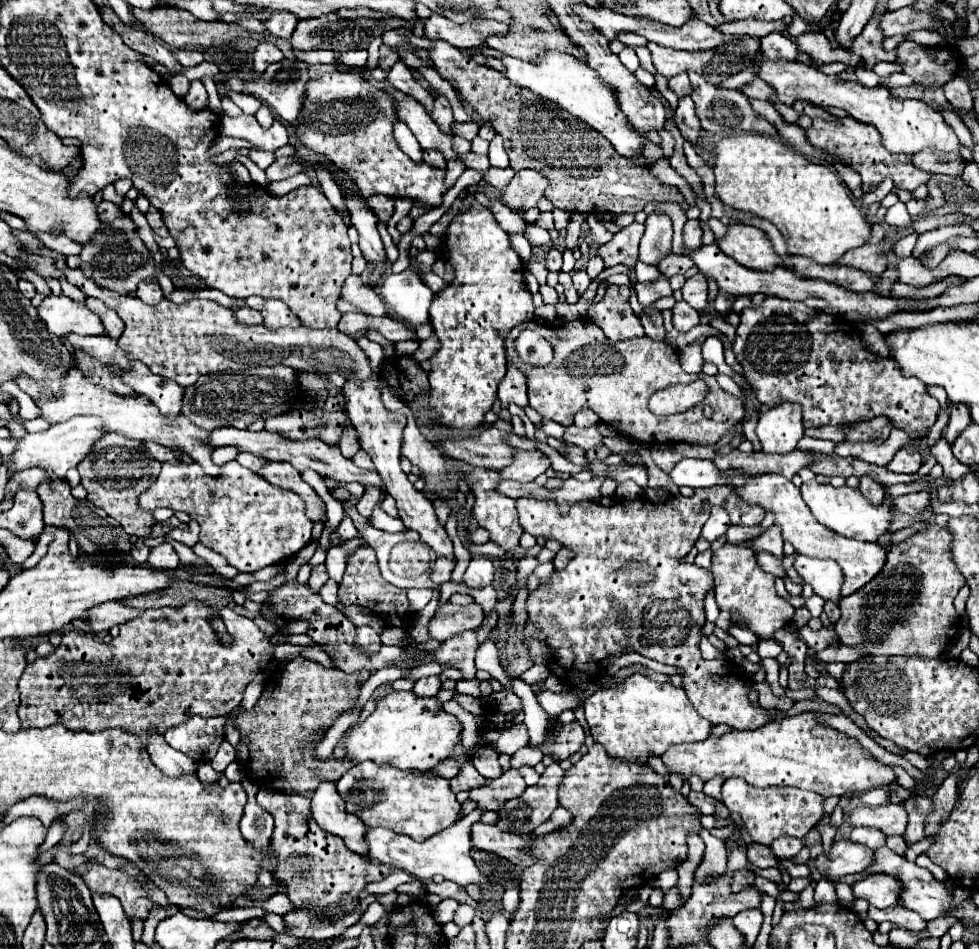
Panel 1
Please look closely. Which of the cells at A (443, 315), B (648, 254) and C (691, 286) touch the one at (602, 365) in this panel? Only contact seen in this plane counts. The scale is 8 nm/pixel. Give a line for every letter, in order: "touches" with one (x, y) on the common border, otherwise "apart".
A: touches (527, 321)
B: apart
C: apart

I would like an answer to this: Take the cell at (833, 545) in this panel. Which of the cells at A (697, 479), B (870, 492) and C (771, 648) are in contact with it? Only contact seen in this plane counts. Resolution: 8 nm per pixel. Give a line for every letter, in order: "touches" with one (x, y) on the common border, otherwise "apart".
A: touches (741, 484)
B: apart
C: apart

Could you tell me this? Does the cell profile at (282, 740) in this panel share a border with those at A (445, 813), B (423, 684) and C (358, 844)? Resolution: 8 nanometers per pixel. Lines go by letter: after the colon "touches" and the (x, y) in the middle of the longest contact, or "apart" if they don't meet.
A: touches (345, 772)
B: apart
C: touches (320, 783)

